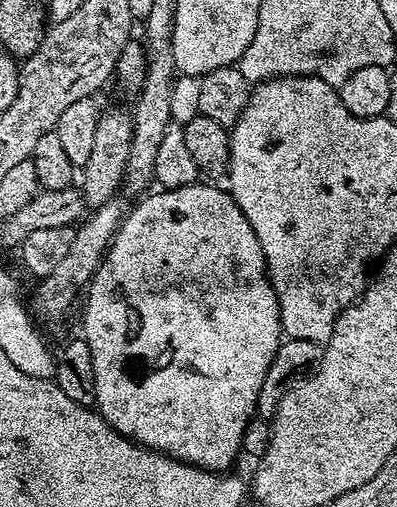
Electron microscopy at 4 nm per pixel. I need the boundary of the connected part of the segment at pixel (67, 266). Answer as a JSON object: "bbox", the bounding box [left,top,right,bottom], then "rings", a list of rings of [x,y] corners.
{"bbox":[32,198,124,320],"rings":[[[113,198],[104,202],[99,208],[93,209],[77,225],[68,255],[59,262],[56,270],[52,270],[52,274],[41,277],[35,283],[38,284],[34,288],[34,308],[32,304],[35,317],[43,316],[46,320],[58,319],[73,306],[74,295],[77,294],[78,288],[85,289],[89,285],[95,270],[106,256],[106,250],[110,247],[110,241],[113,240],[118,225],[122,223],[124,208],[121,208],[117,202],[118,200]]]}

